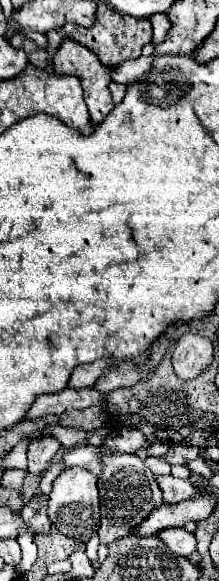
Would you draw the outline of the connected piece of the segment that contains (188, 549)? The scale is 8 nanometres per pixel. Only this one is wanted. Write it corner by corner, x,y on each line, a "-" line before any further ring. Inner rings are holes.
172,527
172,529
164,529
158,533
158,537
170,547
170,551
174,551
176,555
188,557
196,551
196,537
194,533
182,529
182,527

